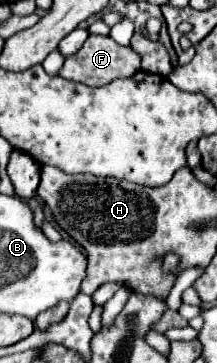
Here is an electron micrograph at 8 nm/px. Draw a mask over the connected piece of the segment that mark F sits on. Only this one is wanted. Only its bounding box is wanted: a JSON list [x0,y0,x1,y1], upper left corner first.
[59,34,141,86]

